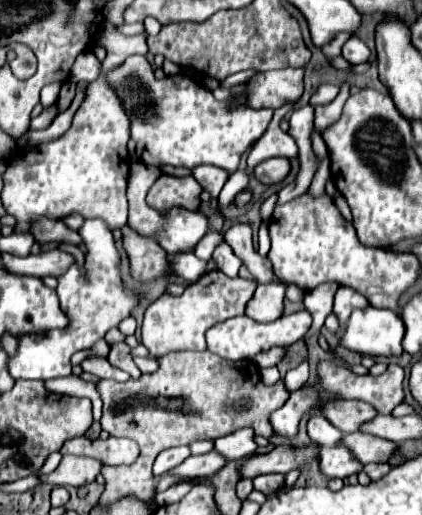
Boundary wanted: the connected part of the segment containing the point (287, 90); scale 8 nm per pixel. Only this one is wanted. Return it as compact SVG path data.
M285 67L285 69L275 69L275 71L265 71L259 73L257 77L253 77L249 81L249 91L245 91L245 95L249 95L251 107L271 107L277 109L287 101L297 101L303 95L303 67Z

